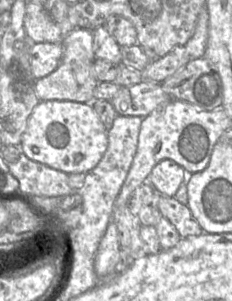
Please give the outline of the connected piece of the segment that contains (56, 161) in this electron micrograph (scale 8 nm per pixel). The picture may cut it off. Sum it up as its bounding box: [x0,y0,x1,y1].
[20,101,107,174]

